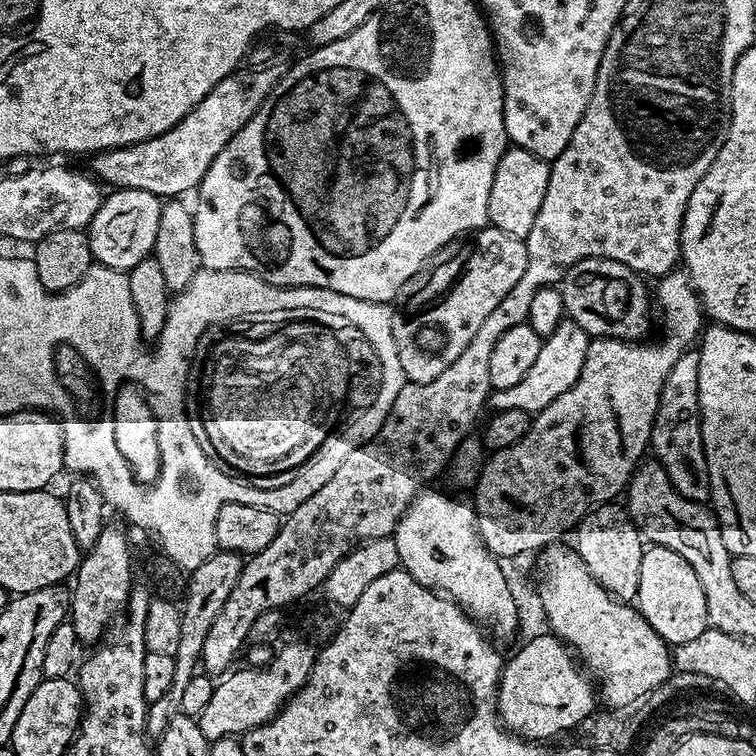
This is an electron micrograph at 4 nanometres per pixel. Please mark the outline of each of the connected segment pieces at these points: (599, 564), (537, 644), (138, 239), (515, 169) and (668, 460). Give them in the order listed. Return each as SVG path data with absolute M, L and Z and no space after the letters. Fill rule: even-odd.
M619 503L597 504L587 512L574 529L576 553L586 562L586 570L616 600L635 601L638 578L642 571L642 554L646 544L642 533Z
M551 634L543 635L526 641L512 657L509 655L505 659L504 667L500 669L500 685L496 688L496 714L500 717L501 724L513 736L529 742L548 742L551 736L556 736L559 732L579 729L582 718L598 708L598 692L593 681L582 671L581 665L574 659L564 641L557 640Z
M117 188L109 193L101 199L94 218L87 226L90 250L97 265L127 272L153 255L162 200L146 190Z
M515 146L505 147L494 170L494 182L490 186L488 224L511 236L527 238L530 226L534 226L534 218L538 218L542 198L546 198L549 167L549 161L530 154L530 150Z
M689 350L678 358L678 362L674 362L674 370L670 370L670 374L666 374L666 382L662 386L656 417L652 423L650 452L651 455L656 455L653 456L655 463L664 467L674 490L678 490L678 494L682 494L682 498L704 504L711 497L712 487L700 425L699 365L699 351Z

